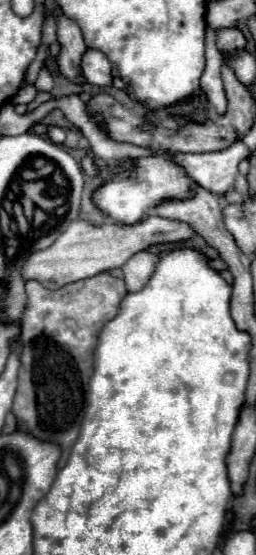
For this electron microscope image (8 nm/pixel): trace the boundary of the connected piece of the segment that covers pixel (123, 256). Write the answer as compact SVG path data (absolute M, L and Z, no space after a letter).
M157 215L143 217L137 225L91 225L87 221L73 221L57 241L45 249L31 253L23 265L23 277L41 281L47 289L61 289L61 285L69 285L73 281L95 277L97 273L121 267L131 255L147 249L149 245L159 243L175 243L193 235L193 229L187 223L163 219Z

